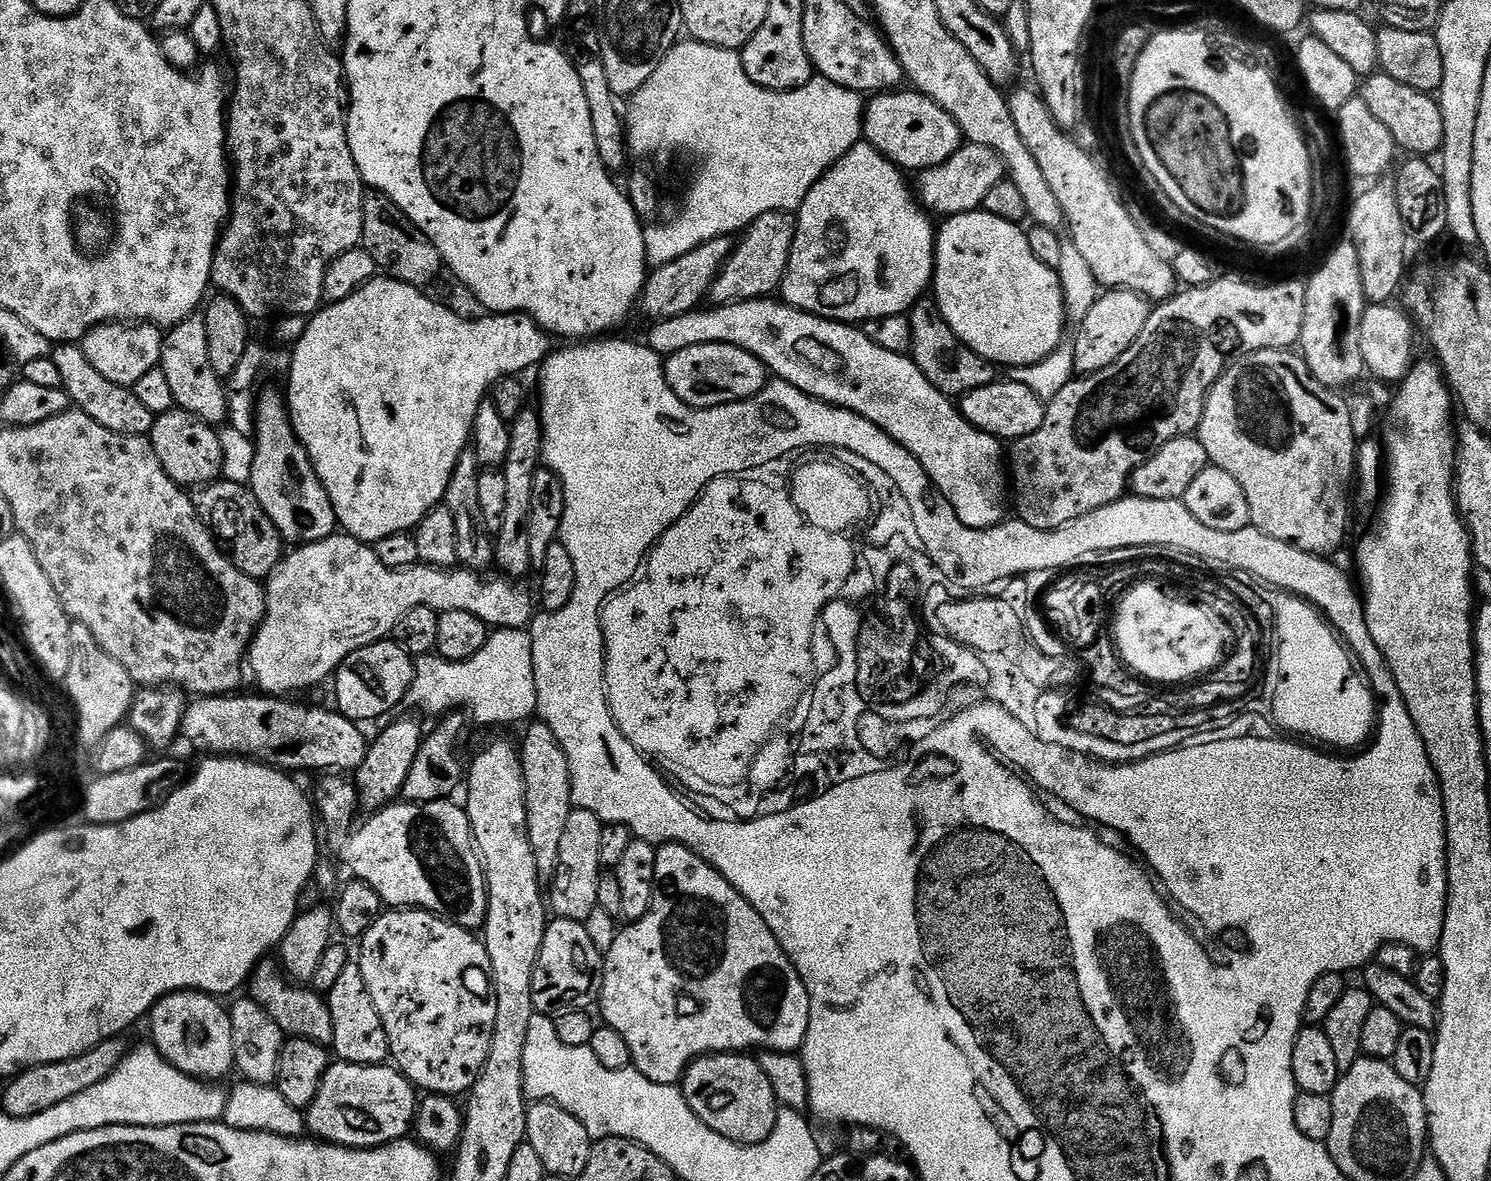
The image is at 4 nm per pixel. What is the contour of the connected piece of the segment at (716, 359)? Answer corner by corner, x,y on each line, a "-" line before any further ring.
729,344
686,346
686,350
678,350
665,359
664,373
670,390
674,390
678,394
678,398
692,408
713,408
745,400
761,392
768,385
770,379
767,366
758,358
754,358
754,354
750,354
746,350
738,350
738,346
730,346

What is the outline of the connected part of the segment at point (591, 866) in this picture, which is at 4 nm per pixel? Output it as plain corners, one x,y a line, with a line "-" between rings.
575,807
566,820
565,831
558,846
558,864
551,879
552,892
548,894
553,915
563,920
583,923
597,907
598,882
602,865
598,858
599,839
602,838
603,821
592,811

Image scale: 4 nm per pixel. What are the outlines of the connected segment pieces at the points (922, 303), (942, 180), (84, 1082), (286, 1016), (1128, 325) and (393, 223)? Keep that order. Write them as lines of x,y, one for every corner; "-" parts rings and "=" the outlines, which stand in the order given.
921,298
907,313
907,318
912,335
911,358
918,370
922,370
922,374
926,374
926,378
930,378
930,382
942,390
942,394
959,398
997,379
997,365
982,358
982,354
974,354
974,350
970,350
970,346
966,346
966,342
962,342
954,330
950,330
947,322
940,317
940,308
935,299
=
964,142
954,155
946,158
946,162
919,173
918,200
929,213
937,212
940,218
974,212
983,205
986,194
990,194
990,190
1005,176
1006,169
997,152
986,146
=
123,1035
115,1036
86,1050
86,1054
78,1054
62,1062
39,1064
11,1077
5,1083
8,1085
4,1088
3,1115
13,1116
16,1120
30,1118
34,1114
42,1114
42,1110
50,1110
50,1106
58,1106
58,1102
66,1102
66,1098
74,1098
74,1094
82,1094
82,1090
90,1090
90,1086
98,1086
98,1082
105,1080
130,1051
130,1044
124,1039
=
265,958
253,969
246,985
247,995
284,1031
285,1037
312,1040
316,1044
331,1046
334,1042
334,1026
330,1018
328,1001
311,987
301,986
286,975
275,959
=
1125,288
1108,290
1103,293
1105,296
1095,297
1092,300
1090,310
1079,320
1076,332
1076,341
1070,344
1074,354
1074,366
1076,372
1081,376
1089,376
1098,370
1106,370
1110,362
1122,358
1130,346
1142,334
1142,326
1150,318
1153,305
1147,296
1140,296
1136,292
1131,292
=
375,190
365,191
364,205
362,206
362,246
374,258
377,269
383,275
392,277
398,282
406,282
410,286
423,289
424,284
432,284
436,280
436,275
442,272
442,261
438,250
406,218
404,211
392,201
389,196

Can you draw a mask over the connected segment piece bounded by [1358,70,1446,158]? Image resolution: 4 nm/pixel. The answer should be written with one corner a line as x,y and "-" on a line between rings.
1375,71
1371,76
1363,77
1358,88
1359,99
1370,106
1374,116
1390,130
1397,149
1408,151
1420,158
1428,158
1439,153
1444,145
1446,125
1442,122
1440,101
1435,95
1414,90
1414,86
1406,86
1393,76
1387,76
1382,71

